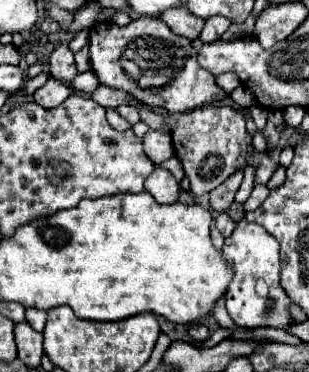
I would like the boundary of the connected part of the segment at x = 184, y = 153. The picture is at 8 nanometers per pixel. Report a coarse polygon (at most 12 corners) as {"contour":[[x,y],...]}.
{"contour":[[234,108],[180,116],[172,142],[196,196],[246,164],[256,184],[278,168],[252,154]]}

